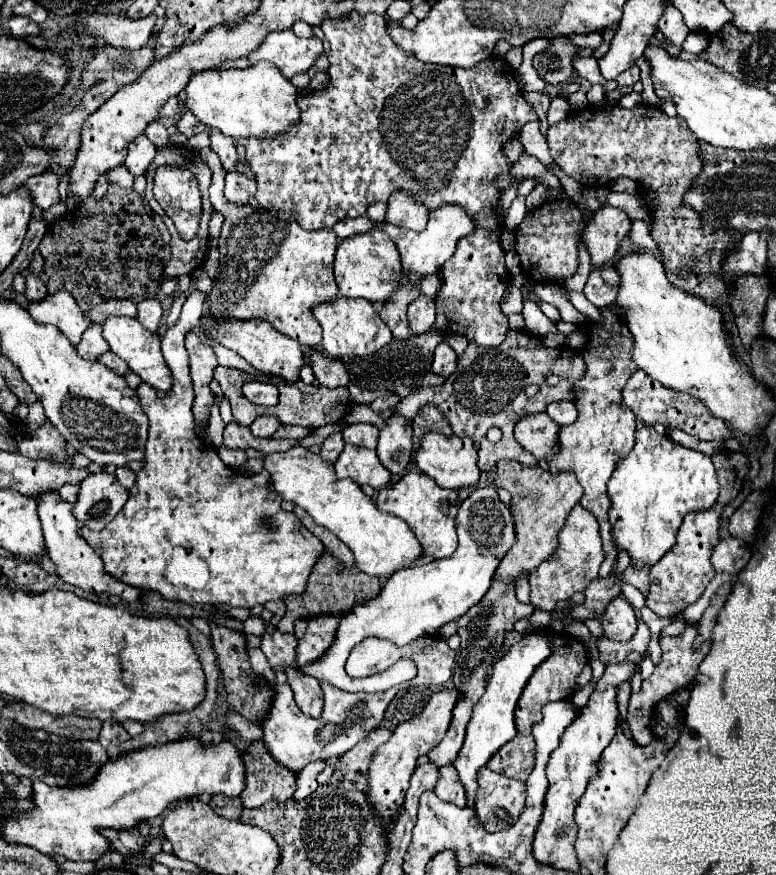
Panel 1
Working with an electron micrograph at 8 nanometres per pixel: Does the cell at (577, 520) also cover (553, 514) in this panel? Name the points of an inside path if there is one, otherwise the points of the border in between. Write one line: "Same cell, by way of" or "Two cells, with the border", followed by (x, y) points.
Two cells, with the border (529, 574), (556, 551), (558, 548), (558, 533), (564, 526), (572, 507), (579, 504)

